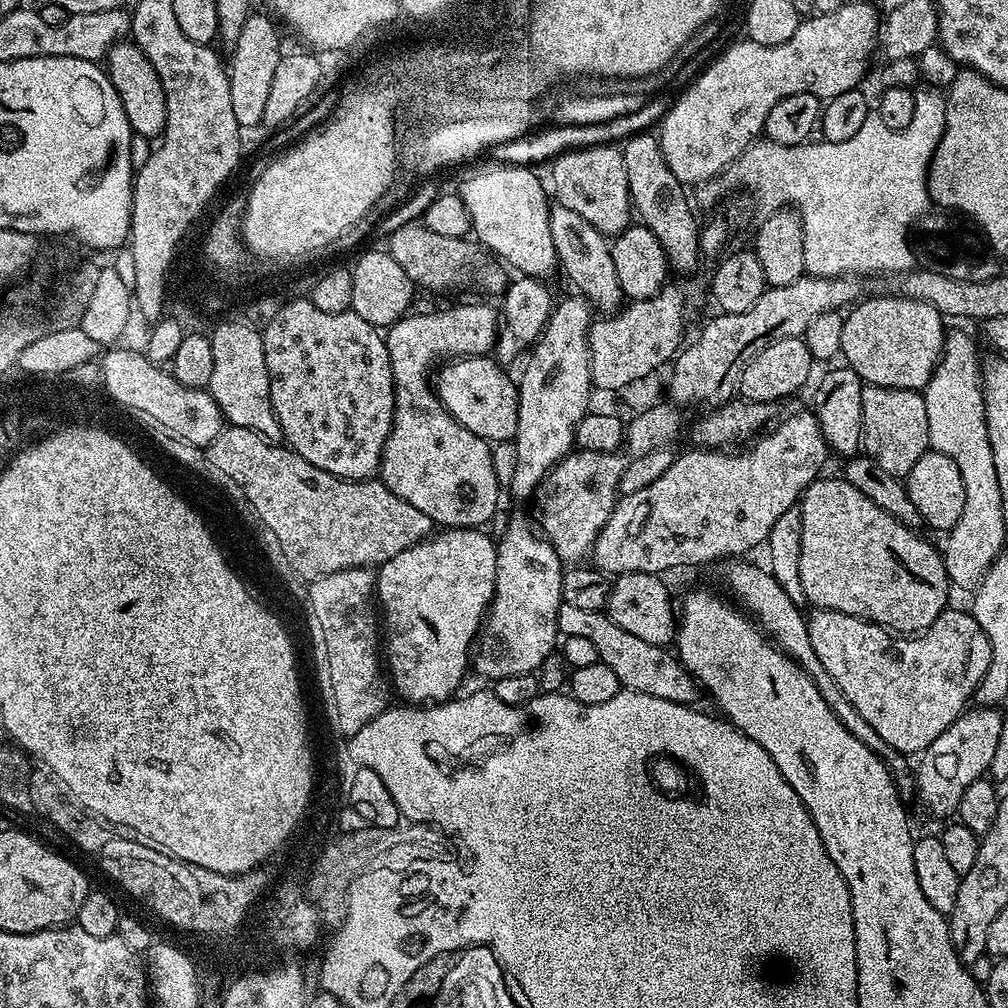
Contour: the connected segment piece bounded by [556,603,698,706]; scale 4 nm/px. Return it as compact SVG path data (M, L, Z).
M561 603L556 622L561 637L577 636L594 642L600 655L600 663L610 666L610 670L618 674L621 689L654 694L654 698L666 698L666 702L678 702L689 706L697 703L696 679L686 671L679 659L667 647L642 642L642 638L622 630L622 626L618 626L618 622L611 620L607 611L582 610L579 606Z

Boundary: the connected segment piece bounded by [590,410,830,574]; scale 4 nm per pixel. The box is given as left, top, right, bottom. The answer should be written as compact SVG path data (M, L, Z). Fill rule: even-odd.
M815 411L796 412L786 417L773 432L767 432L751 441L752 448L713 450L693 447L693 452L677 455L670 470L666 470L662 478L650 482L646 490L638 490L629 496L621 495L606 526L602 526L594 542L590 553L591 563L604 574L665 574L671 568L688 568L691 564L708 564L711 560L724 562L729 558L744 558L749 555L751 548L759 544L761 547L778 518L786 510L797 507L804 491L823 473L820 471L830 457L830 449L824 441L820 423L816 421Z

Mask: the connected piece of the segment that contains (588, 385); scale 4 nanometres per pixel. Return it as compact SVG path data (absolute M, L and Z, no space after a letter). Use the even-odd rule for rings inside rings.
M571 294L557 303L539 340L527 353L528 365L518 376L518 426L514 443L518 450L518 466L510 492L531 497L558 461L573 451L576 427L588 415L588 395L594 392L592 363L588 353L588 331L594 309L583 296Z

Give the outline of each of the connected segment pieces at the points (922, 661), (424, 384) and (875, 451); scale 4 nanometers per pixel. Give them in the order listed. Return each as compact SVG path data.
M825 608L813 611L807 617L810 643L822 666L854 710L858 710L896 752L923 753L930 742L934 742L934 738L946 731L969 707L982 674L986 674L990 666L990 642L982 626L978 626L971 611L952 611L945 610L923 632L908 635L896 635L883 624L872 624L869 620Z
M456 304L442 312L412 315L404 315L386 332L394 378L394 418L378 476L398 498L422 510L433 525L480 528L495 514L502 492L494 478L492 450L489 441L470 434L447 412L436 395L433 376L437 365L449 358L491 353L502 320L488 304Z
M877 384L862 390L862 426L864 427L863 451L886 474L907 478L914 462L929 451L926 402L919 391L910 388L883 388Z

